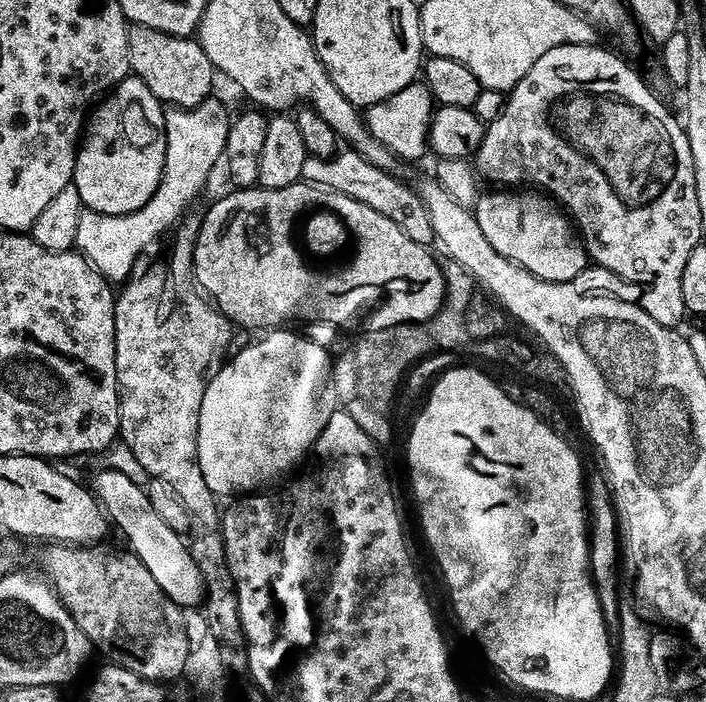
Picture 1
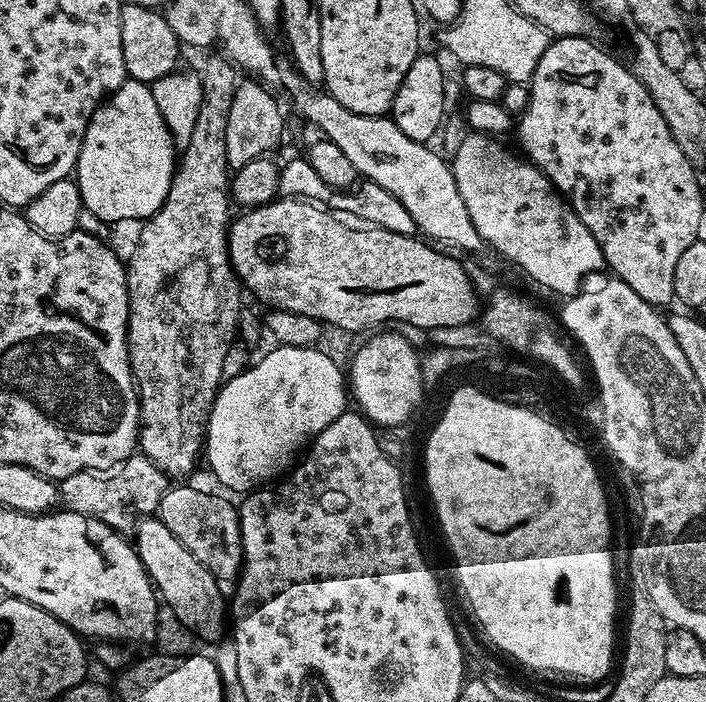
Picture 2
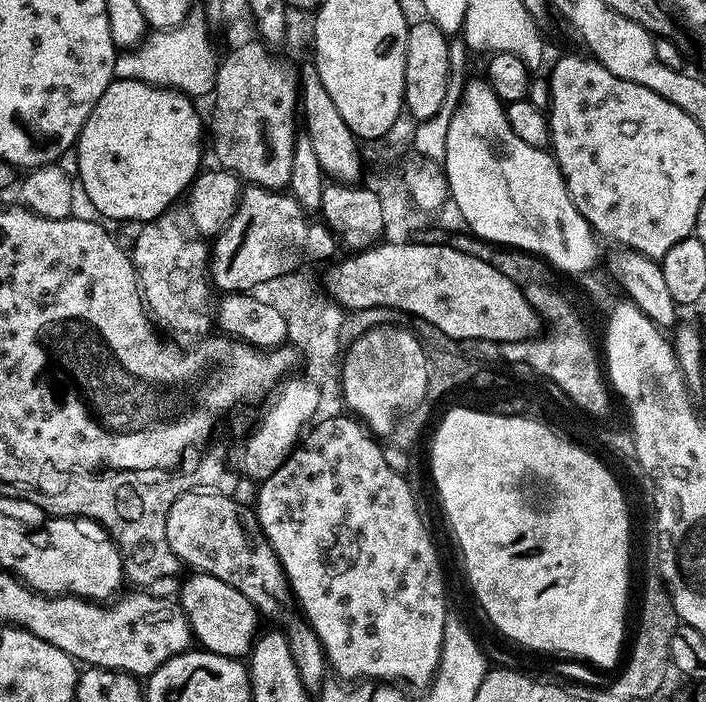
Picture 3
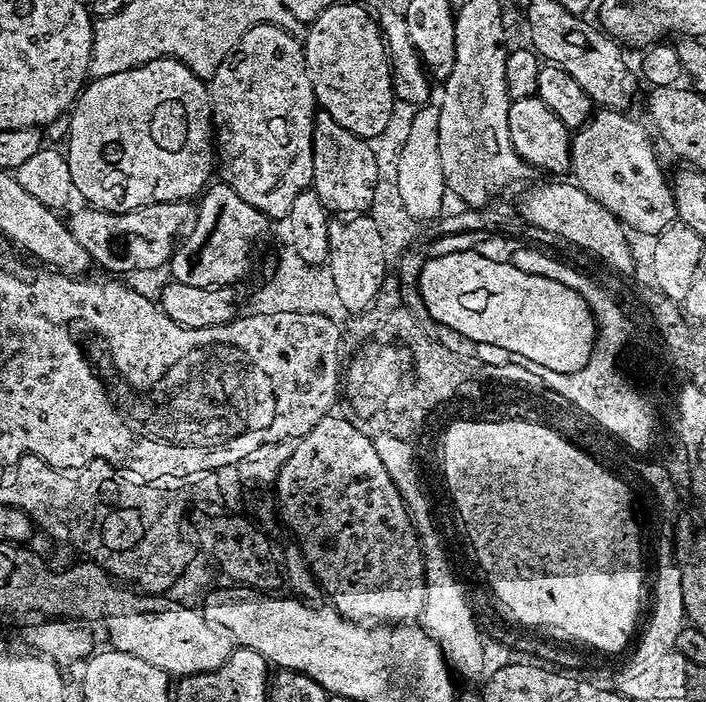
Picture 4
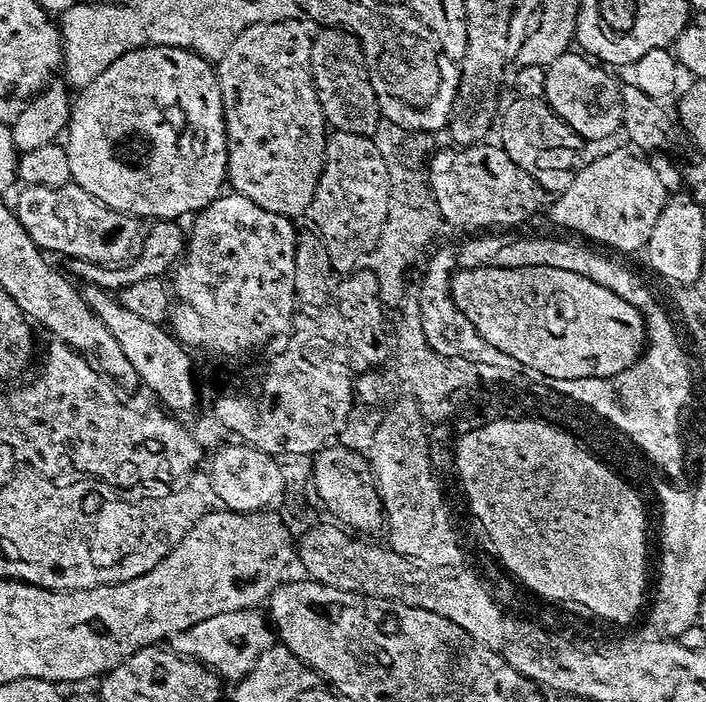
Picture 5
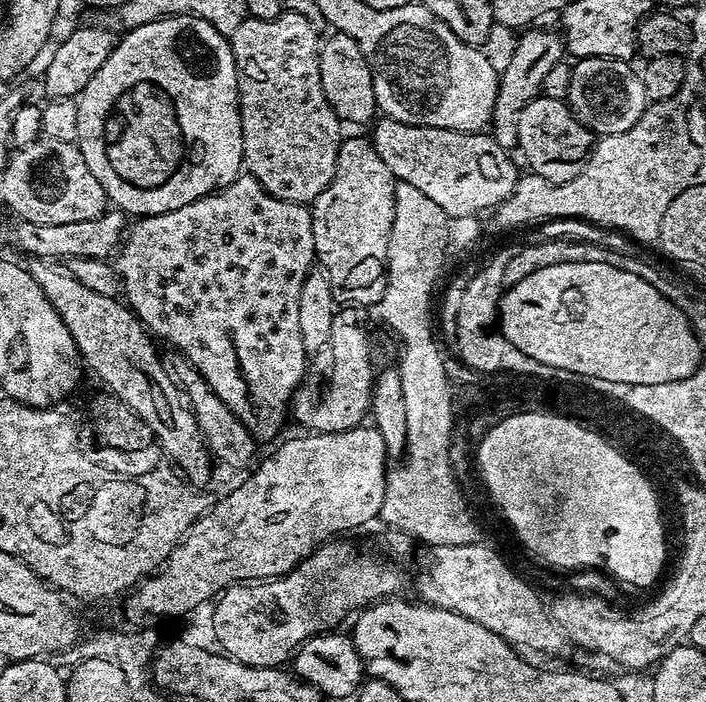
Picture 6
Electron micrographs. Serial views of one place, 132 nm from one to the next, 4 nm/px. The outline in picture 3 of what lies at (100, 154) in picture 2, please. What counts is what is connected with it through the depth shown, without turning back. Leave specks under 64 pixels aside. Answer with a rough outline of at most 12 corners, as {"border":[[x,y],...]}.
{"border":[[113,79],[74,149],[101,217],[155,220],[202,168],[184,93]]}

